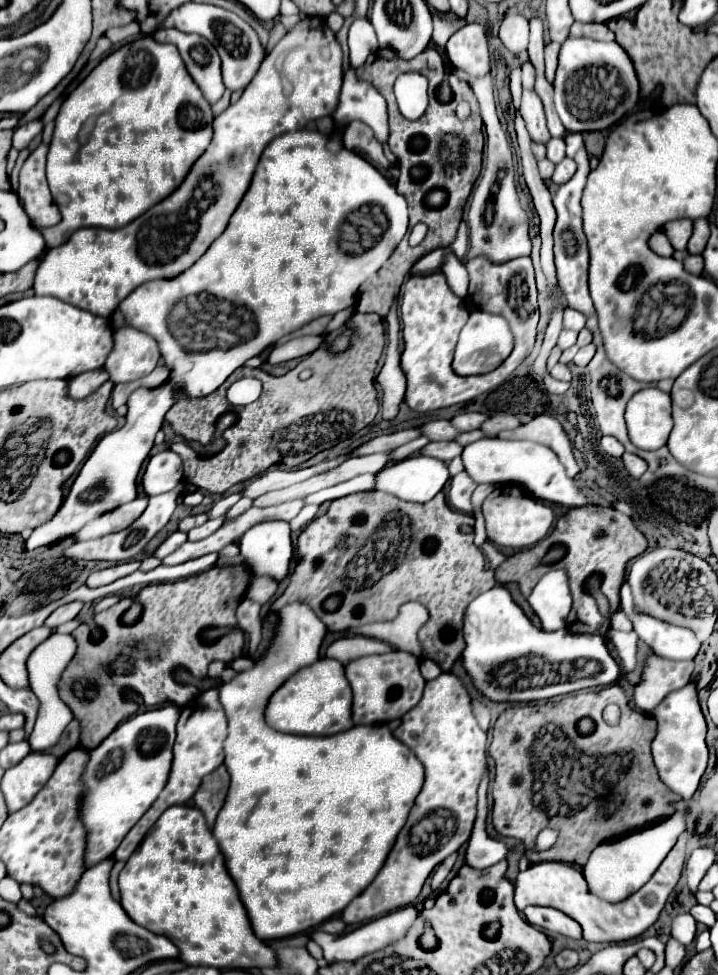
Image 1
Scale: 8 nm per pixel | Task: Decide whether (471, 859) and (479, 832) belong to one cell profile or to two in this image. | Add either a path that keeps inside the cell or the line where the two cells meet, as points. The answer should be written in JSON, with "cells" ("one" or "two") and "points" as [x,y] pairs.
{"cells":"one","points":[[475,846]]}

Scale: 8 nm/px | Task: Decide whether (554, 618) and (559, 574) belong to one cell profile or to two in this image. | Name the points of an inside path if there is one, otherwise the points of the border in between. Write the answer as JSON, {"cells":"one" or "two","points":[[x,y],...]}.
{"cells":"one","points":[[553,596]]}

